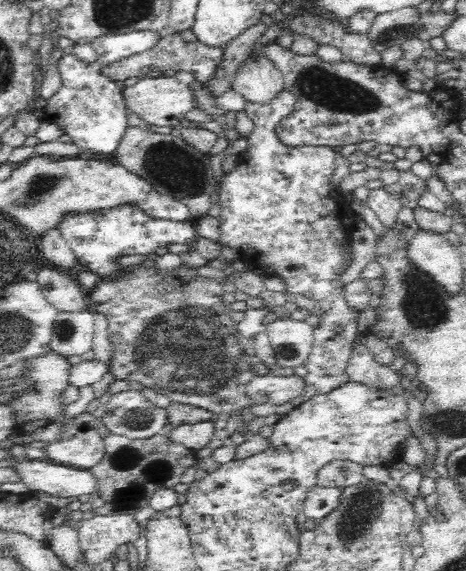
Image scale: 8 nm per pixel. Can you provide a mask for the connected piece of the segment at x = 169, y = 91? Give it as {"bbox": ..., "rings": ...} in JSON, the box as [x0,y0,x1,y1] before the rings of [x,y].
{"bbox":[123,76,194,128],"rings":[[[145,76],[135,85],[130,85],[130,87],[125,87],[123,89],[123,95],[125,99],[126,109],[128,112],[136,113],[140,119],[142,119],[146,125],[157,125],[158,127],[166,127],[166,125],[171,128],[180,127],[181,121],[184,121],[184,116],[187,111],[194,108],[194,98],[193,91],[188,85],[181,83],[175,77],[158,77],[152,78]]]}

